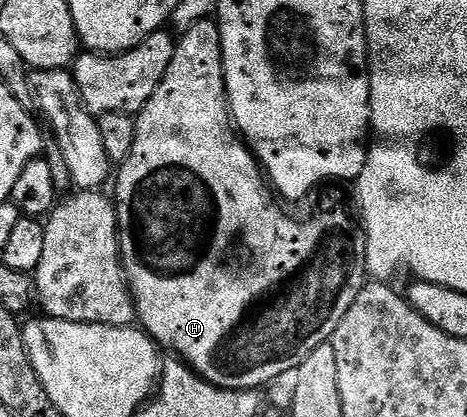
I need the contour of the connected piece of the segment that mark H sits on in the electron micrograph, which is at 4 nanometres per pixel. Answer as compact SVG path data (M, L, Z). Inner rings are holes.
M207 19L194 23L192 27L188 27L186 32L177 38L174 54L172 55L172 63L168 63L168 71L166 78L160 83L160 87L156 87L156 91L152 95L152 99L148 99L148 103L142 109L141 113L136 117L136 143L132 143L132 155L128 155L128 159L121 162L119 171L116 173L116 180L113 182L114 193L112 192L112 200L118 211L118 253L122 256L122 272L126 275L126 284L130 287L131 296L134 298L134 307L136 310L137 320L140 322L141 328L150 334L163 350L171 349L175 358L181 359L190 366L194 372L199 373L201 377L208 383L212 383L221 389L248 389L251 391L261 390L261 385L266 385L269 381L274 381L277 377L293 374L300 363L304 363L304 359L308 359L308 355L312 355L312 351L316 351L316 347L327 344L333 338L336 327L340 327L340 319L344 319L344 314L348 312L348 307L352 307L352 303L356 303L356 295L360 295L360 291L368 283L368 274L366 271L366 234L362 232L362 226L357 220L354 221L341 209L338 205L330 205L327 209L322 209L319 213L314 213L311 217L302 217L297 221L294 217L289 217L280 204L279 198L276 196L263 168L258 164L257 157L250 152L249 148L244 144L243 138L237 129L234 128L234 122L230 119L230 105L226 101L226 76L222 70L222 40L220 39L220 31L218 30L218 22L214 19ZM238 237L242 237L242 245L246 248L246 253L250 258L237 269L234 265L225 265L226 256L230 253L230 248L237 243Z

